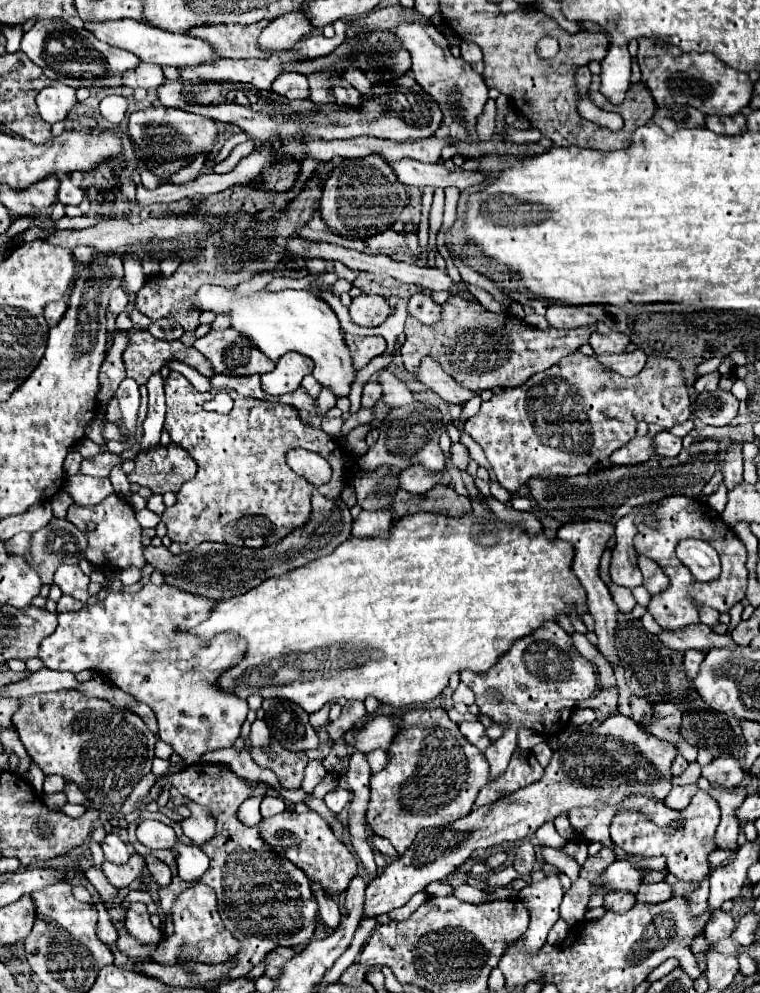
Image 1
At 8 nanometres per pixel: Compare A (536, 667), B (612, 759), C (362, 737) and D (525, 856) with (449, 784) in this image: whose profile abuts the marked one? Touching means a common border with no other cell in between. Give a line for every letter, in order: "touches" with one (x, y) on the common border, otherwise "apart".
A: touches (488, 766)
B: touches (441, 824)
C: touches (396, 731)
D: apart

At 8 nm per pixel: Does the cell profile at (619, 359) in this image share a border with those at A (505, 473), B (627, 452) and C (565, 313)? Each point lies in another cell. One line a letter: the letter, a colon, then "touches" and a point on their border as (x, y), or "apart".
A: touches (618, 372)
B: apart
C: apart

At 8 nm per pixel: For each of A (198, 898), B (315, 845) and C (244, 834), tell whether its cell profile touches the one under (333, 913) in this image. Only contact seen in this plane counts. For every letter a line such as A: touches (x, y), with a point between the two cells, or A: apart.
A: apart
B: touches (324, 889)
C: touches (314, 898)

